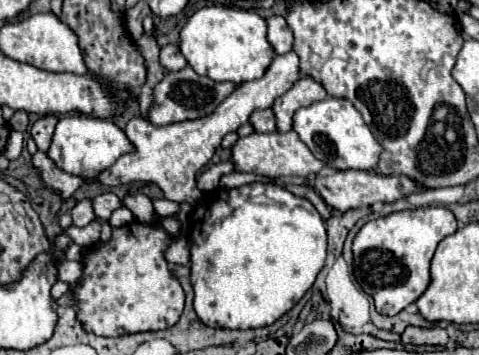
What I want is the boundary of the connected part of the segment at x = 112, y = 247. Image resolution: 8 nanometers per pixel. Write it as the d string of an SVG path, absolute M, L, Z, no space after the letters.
M132 221L112 229L108 243L98 241L84 249L82 277L74 287L78 301L78 321L88 333L102 337L122 337L142 331L170 329L184 309L180 281L168 269L164 251L174 237L158 223Z

